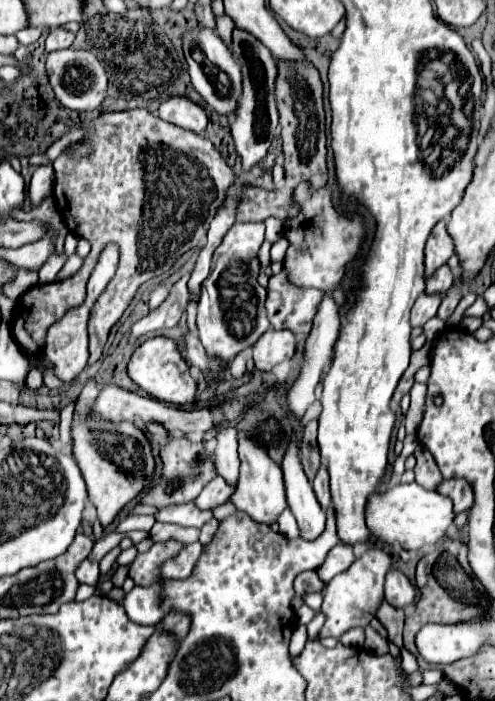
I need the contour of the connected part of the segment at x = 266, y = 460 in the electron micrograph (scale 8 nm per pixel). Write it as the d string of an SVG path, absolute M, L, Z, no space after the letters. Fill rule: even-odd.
M240 433L238 437L238 453L240 453L240 479L236 491L230 495L230 501L236 505L236 509L244 511L252 521L272 525L278 521L280 513L286 509L286 493L284 493L284 481L282 481L282 469L276 465L264 449L260 449L252 439L244 437Z

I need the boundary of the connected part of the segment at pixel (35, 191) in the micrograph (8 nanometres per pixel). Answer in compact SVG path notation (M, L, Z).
M38 167L34 171L30 185L28 185L28 197L30 197L32 209L38 207L52 193L52 183L54 183L52 179L54 179L52 167Z

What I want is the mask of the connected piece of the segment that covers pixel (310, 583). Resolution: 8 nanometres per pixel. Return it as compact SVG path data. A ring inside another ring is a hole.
M304 571L300 573L296 579L294 579L294 593L296 597L304 597L306 593L314 593L314 591L322 591L324 589L324 583L318 579L316 571Z

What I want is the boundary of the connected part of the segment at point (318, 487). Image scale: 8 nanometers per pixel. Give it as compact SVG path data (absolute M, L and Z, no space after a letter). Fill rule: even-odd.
M324 463L318 469L312 485L314 485L314 493L318 497L318 503L322 505L322 509L328 509L330 507L330 483L328 483L328 469Z

